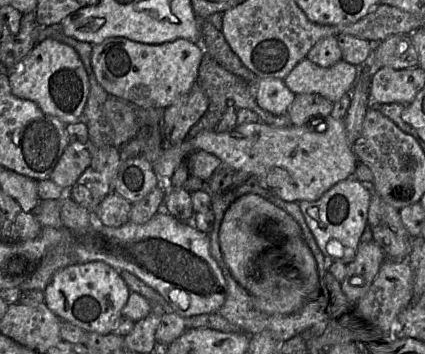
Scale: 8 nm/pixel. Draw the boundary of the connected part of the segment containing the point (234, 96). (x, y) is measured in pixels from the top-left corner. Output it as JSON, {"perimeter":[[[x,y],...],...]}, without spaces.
{"perimeter":[[[204,52],[200,67],[197,84],[205,92],[209,99],[209,106],[205,114],[199,121],[190,129],[188,138],[194,137],[200,131],[205,129],[214,129],[227,108],[234,106],[238,109],[247,108],[258,114],[262,123],[275,127],[290,127],[293,126],[290,117],[287,114],[274,115],[262,109],[257,103],[255,86],[250,85],[242,77],[237,76],[225,68],[223,68],[212,56]]]}

